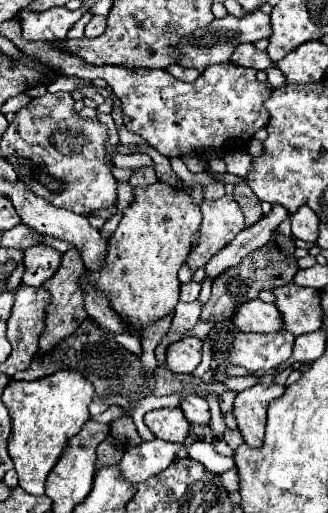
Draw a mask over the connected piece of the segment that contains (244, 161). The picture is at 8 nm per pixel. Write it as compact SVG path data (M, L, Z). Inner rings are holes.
M229 151L225 155L225 161L227 161L227 173L233 173L237 177L247 177L247 173L251 169L251 155L249 153Z

